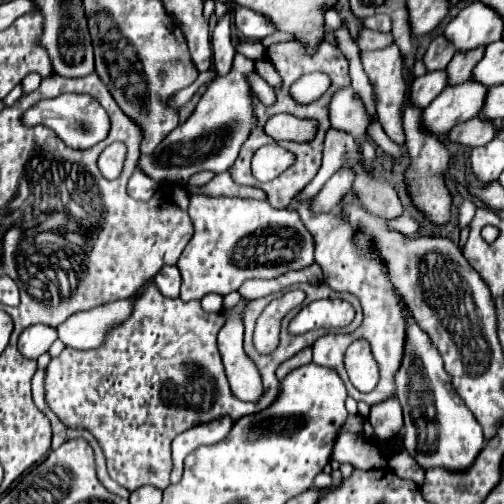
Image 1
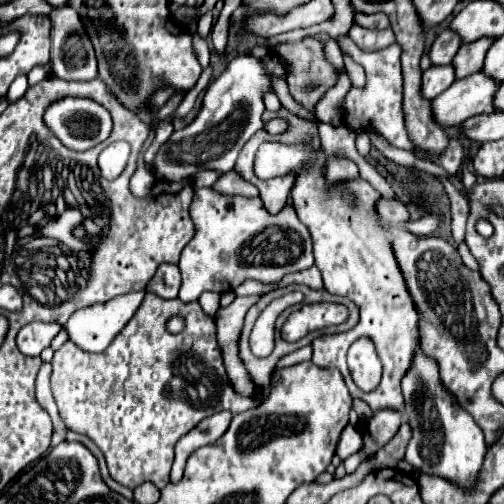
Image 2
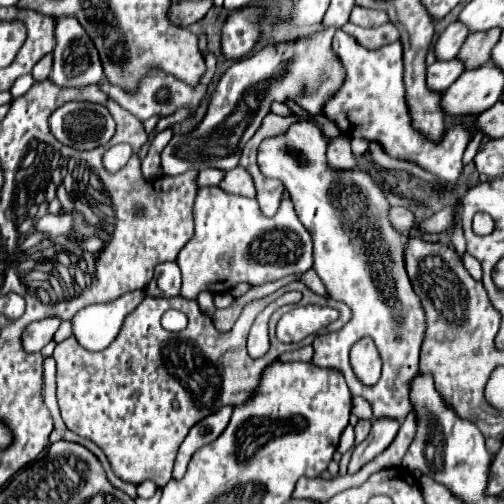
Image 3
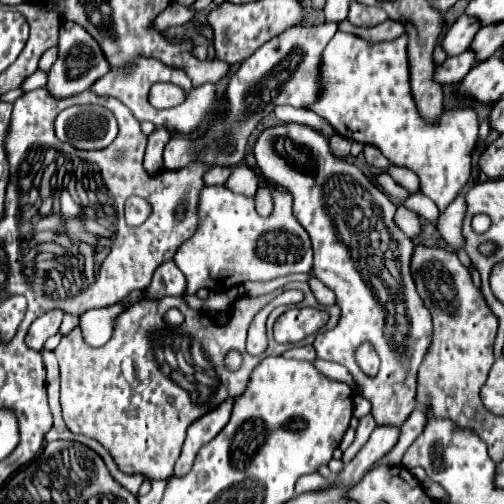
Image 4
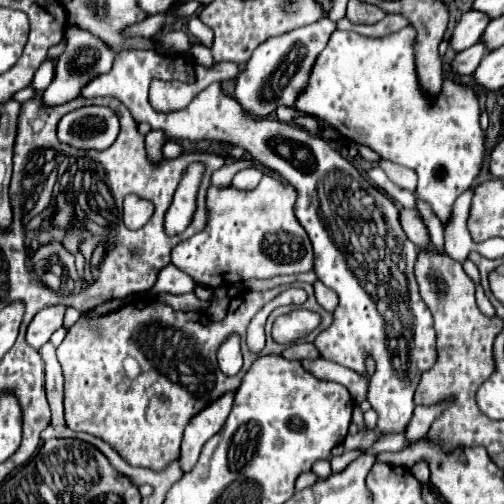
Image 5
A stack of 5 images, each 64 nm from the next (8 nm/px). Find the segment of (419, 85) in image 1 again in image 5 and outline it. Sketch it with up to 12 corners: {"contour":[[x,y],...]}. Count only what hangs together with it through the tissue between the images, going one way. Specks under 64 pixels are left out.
{"contour":[[482,42],[452,60],[454,74],[472,74],[486,54]]}

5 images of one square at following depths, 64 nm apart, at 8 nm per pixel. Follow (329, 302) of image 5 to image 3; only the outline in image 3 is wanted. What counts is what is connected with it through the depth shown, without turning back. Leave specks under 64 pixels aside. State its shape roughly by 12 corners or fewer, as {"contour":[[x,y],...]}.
{"contour":[[314,270],[302,276],[314,294],[328,298],[328,290]]}

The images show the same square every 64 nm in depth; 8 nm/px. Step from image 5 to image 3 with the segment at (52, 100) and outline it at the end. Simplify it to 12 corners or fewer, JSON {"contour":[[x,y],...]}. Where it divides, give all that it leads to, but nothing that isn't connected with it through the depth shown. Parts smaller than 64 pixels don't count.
{"contour":[[56,18],[54,66],[60,88],[104,78],[94,42],[76,18]]}

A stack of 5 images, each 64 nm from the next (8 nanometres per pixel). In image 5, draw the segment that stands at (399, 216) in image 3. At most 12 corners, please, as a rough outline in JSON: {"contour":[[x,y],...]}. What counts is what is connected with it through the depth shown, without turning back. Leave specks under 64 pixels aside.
{"contour":[[402,210],[400,222],[408,240],[420,250],[430,244],[418,210]]}

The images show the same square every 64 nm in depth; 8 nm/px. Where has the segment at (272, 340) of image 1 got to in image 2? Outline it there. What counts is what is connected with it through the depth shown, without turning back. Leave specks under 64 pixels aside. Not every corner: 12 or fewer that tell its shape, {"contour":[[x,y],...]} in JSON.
{"contour":[[302,292],[272,300],[258,316],[250,350],[254,356],[272,352],[272,324],[278,314],[302,302]]}

